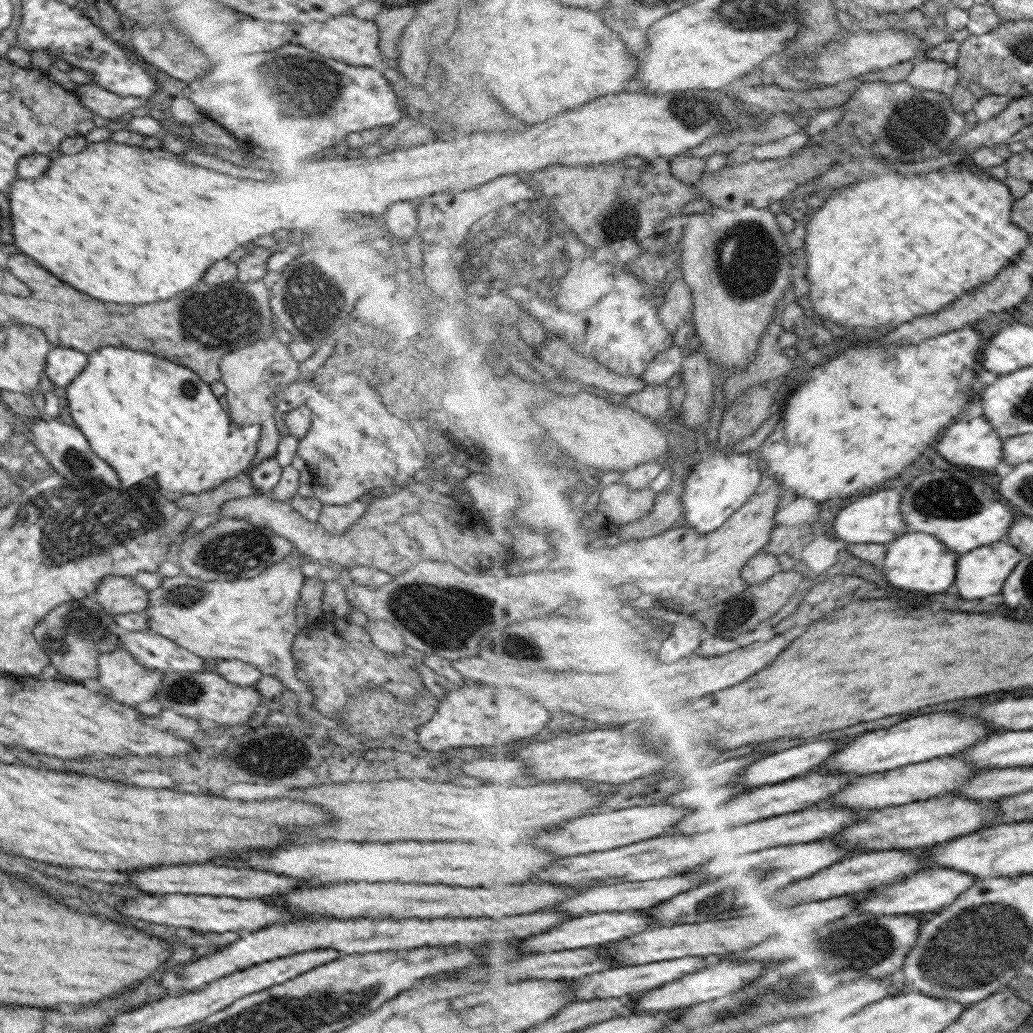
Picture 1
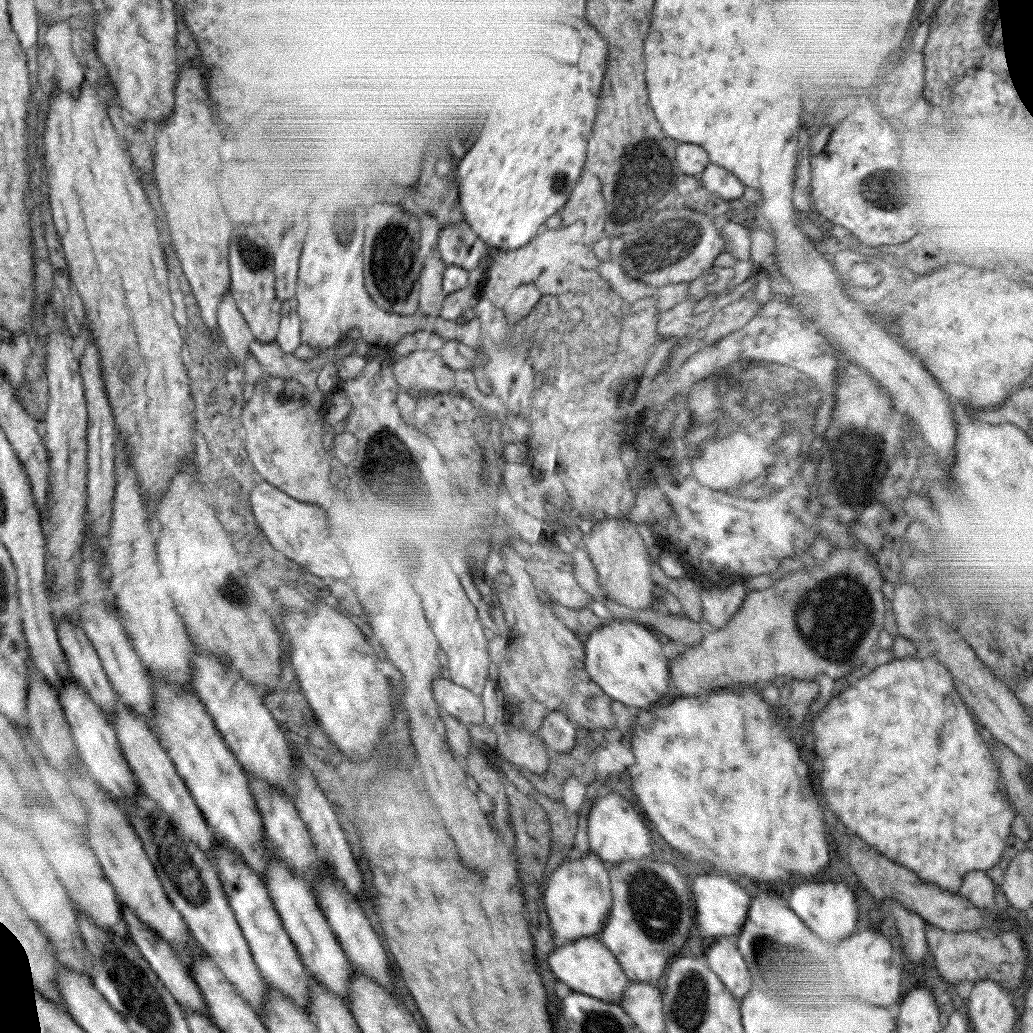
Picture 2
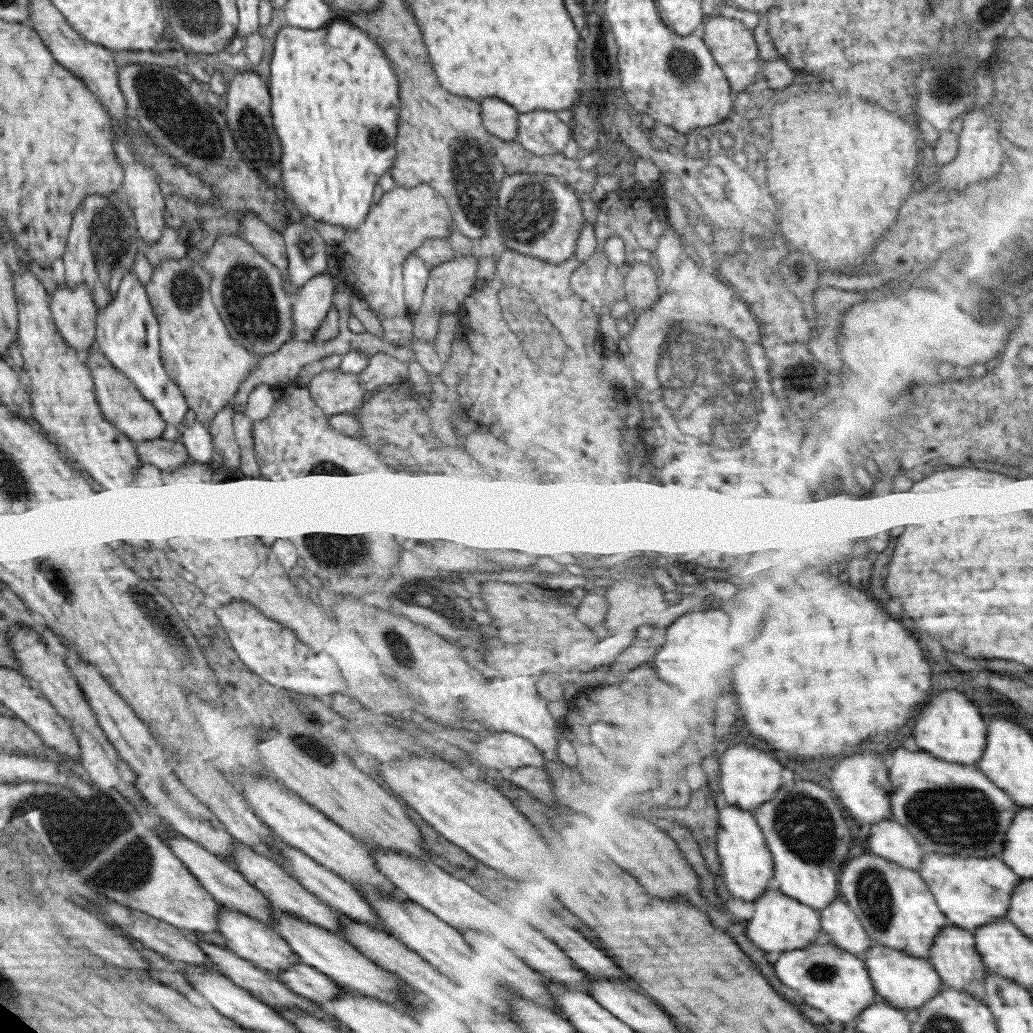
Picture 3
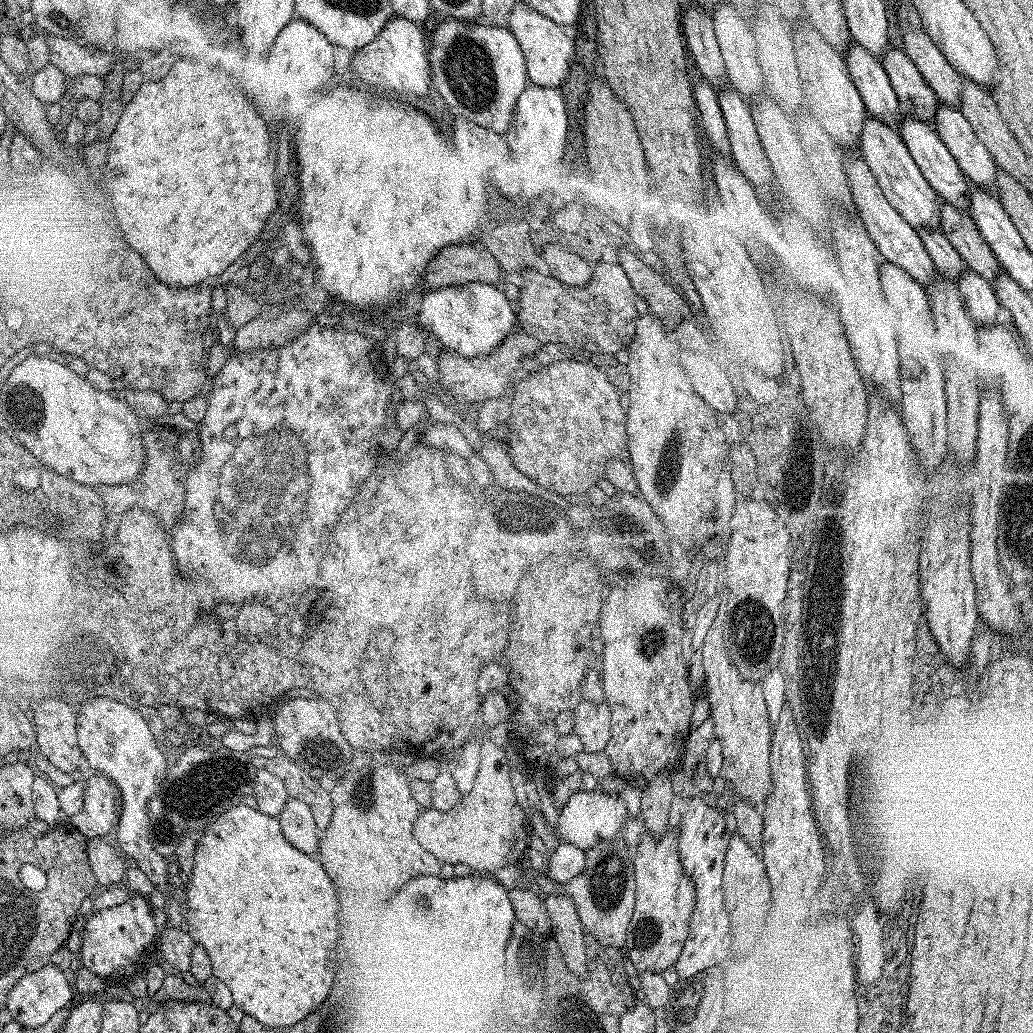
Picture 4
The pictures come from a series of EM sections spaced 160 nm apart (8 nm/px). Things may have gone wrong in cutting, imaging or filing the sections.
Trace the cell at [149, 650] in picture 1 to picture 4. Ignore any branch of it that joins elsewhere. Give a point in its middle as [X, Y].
[703, 844]

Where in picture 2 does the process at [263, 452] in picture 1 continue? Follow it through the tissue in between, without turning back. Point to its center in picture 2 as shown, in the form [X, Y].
[456, 244]

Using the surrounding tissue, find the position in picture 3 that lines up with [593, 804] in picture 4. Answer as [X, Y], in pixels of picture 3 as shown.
[290, 346]

